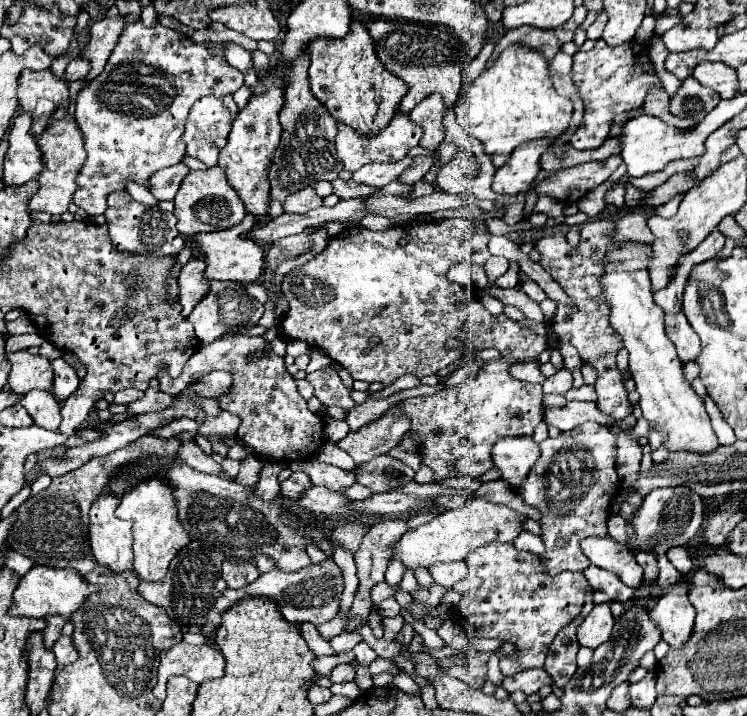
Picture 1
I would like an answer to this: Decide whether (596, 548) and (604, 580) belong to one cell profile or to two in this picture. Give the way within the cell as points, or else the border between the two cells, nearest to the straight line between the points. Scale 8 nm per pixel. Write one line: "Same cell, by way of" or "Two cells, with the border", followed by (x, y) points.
Two cells, with the border (591, 564), (617, 575), (622, 583), (625, 583), (634, 590)

